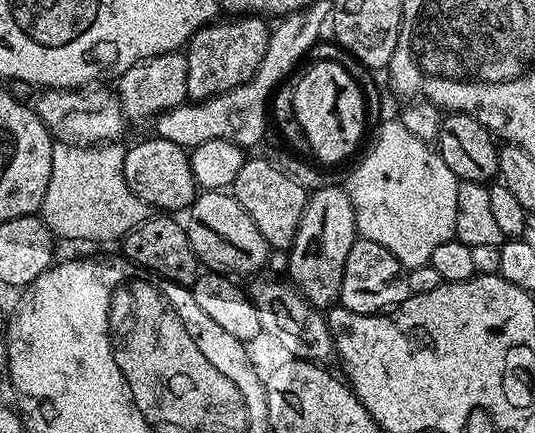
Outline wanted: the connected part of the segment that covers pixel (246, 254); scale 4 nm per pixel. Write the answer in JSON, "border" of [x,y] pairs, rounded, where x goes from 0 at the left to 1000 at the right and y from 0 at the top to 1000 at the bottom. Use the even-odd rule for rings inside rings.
{"border":[[[379,441],[357,467],[346,492],[353,561],[374,605],[404,630],[477,630],[497,614],[503,568],[480,533],[480,515],[465,506],[458,478],[424,441]]]}

